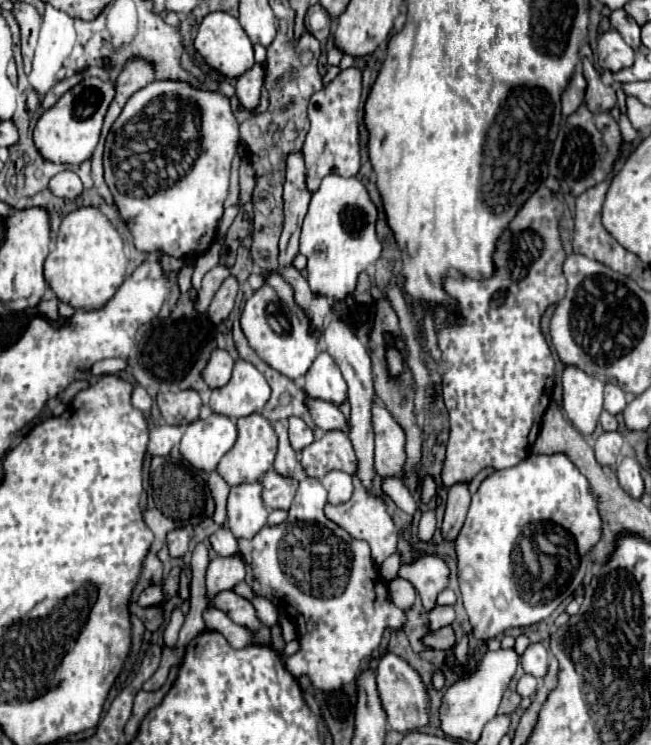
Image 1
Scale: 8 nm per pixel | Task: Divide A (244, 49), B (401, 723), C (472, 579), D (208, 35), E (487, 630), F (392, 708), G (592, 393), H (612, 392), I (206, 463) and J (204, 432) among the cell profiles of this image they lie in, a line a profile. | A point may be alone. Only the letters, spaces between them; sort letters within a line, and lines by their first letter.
A D
B F
C E
G
H
I J

